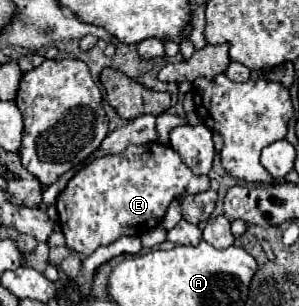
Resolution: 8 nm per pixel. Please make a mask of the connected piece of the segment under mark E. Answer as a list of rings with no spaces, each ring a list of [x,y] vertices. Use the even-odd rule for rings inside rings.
[[[163,143],[129,145],[121,153],[99,157],[79,171],[57,197],[55,205],[65,245],[87,257],[117,237],[141,237],[161,223],[167,207],[175,199],[203,193],[209,187],[211,179],[207,175],[195,175],[181,161],[179,153]]]

